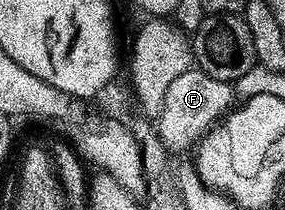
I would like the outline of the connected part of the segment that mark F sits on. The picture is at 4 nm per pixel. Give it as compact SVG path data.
M190 67L166 90L166 98L162 98L160 115L155 117L156 132L160 136L169 153L184 152L193 149L209 129L221 121L232 108L234 88L232 84L218 82L218 78L210 78L198 67Z

